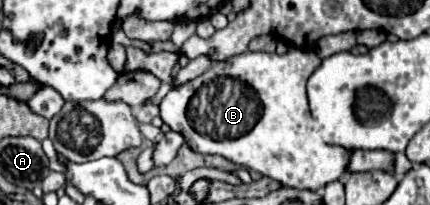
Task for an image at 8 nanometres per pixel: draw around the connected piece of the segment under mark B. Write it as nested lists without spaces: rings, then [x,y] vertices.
[[[296,47],[282,55],[254,51],[240,53],[224,63],[212,65],[208,71],[188,81],[180,89],[170,89],[170,93],[160,103],[160,117],[172,131],[184,135],[192,151],[202,155],[222,155],[224,159],[248,171],[272,177],[288,187],[324,187],[346,171],[350,151],[340,149],[338,145],[328,145],[324,141],[322,125],[312,117],[308,101],[308,77],[320,65],[320,61],[322,59],[314,51],[302,51]]]

